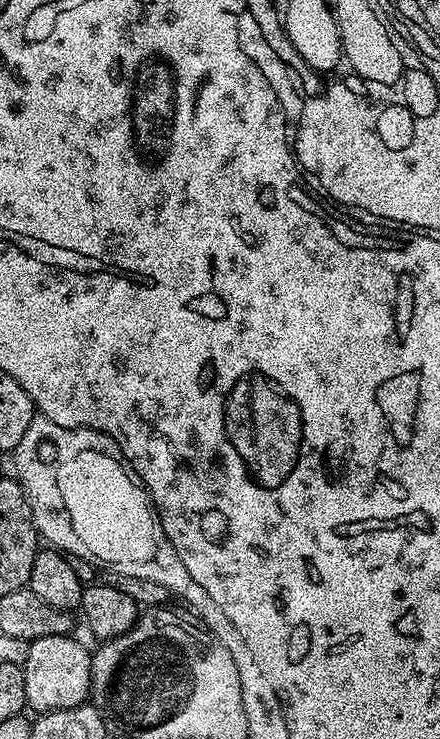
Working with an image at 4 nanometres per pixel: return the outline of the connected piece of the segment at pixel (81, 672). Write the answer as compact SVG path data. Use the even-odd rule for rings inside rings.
M71 635L67 636L47 636L46 638L38 638L31 641L28 645L28 653L26 654L26 662L22 665L24 669L24 703L29 709L33 708L33 713L39 714L41 712L53 712L54 710L66 710L73 708L79 704L85 703L89 699L92 691L92 652L89 649L84 649L78 641L72 640Z

